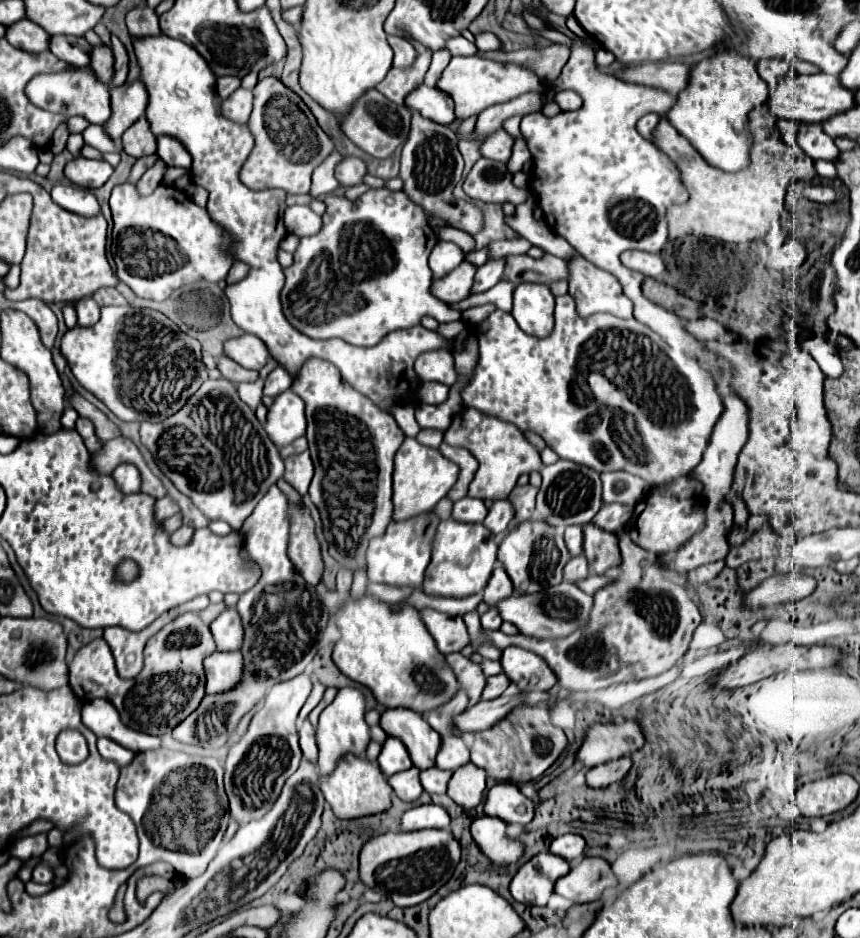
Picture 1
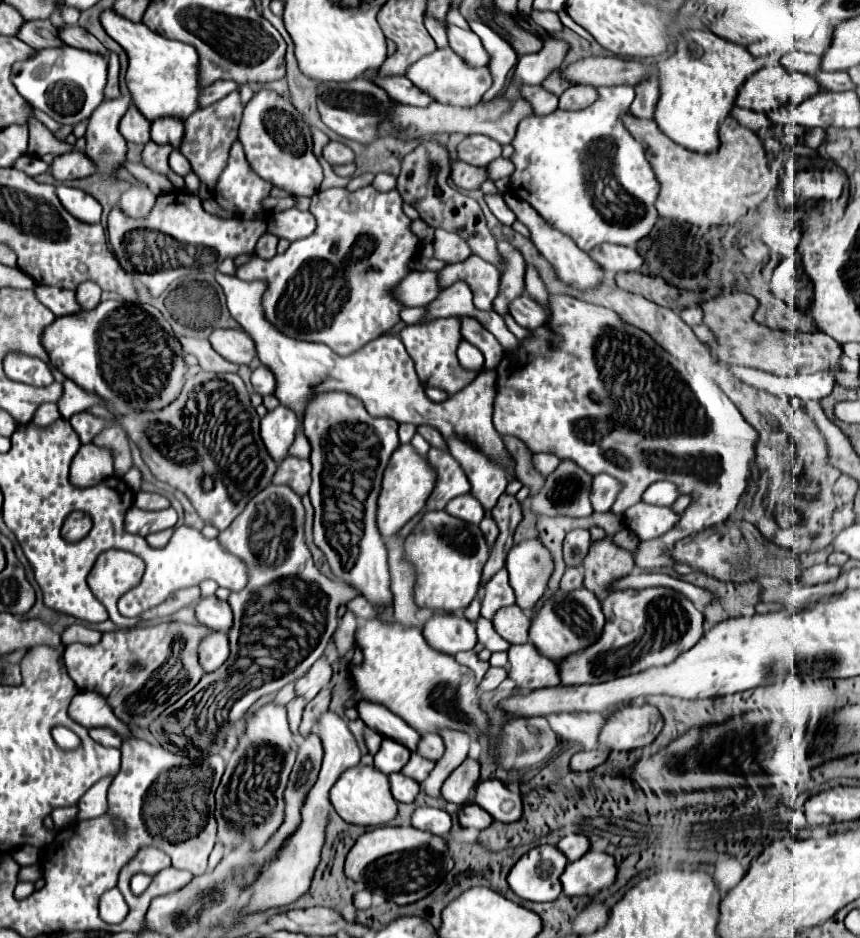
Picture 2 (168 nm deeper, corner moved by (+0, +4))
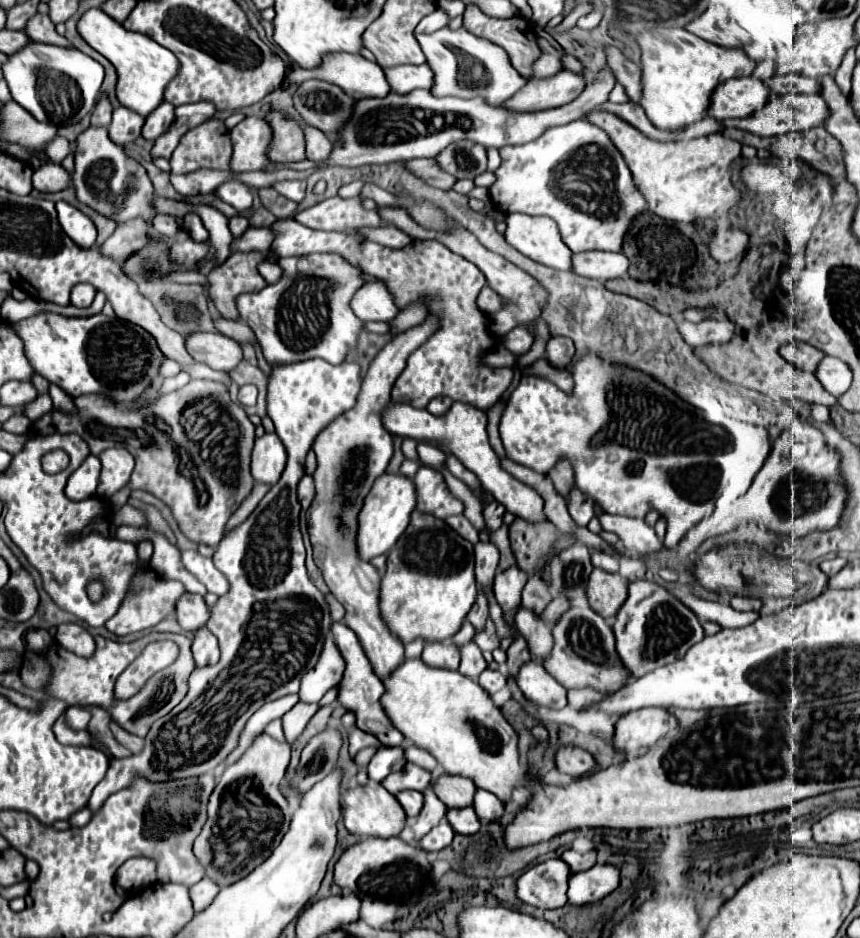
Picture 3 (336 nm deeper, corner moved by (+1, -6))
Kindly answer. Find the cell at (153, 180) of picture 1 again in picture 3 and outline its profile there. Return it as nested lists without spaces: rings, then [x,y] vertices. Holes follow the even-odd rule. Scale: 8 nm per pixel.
[[[142,218],[128,220],[126,224],[120,224],[102,246],[98,246],[98,252],[118,264],[124,264],[132,254],[144,248],[146,234],[148,224]]]

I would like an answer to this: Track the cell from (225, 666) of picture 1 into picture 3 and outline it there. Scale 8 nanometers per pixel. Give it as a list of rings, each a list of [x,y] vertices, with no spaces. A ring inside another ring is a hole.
[[[206,626],[196,630],[194,642],[192,642],[192,654],[194,654],[196,666],[206,666],[206,664],[218,662],[218,656],[220,656],[218,640]]]

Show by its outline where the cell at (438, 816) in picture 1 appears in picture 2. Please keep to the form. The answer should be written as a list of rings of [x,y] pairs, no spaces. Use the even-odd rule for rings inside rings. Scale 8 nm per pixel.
[[[421,806],[413,812],[411,826],[419,828],[419,830],[427,830],[431,834],[443,836],[451,830],[451,816],[445,810],[431,808],[431,806]]]

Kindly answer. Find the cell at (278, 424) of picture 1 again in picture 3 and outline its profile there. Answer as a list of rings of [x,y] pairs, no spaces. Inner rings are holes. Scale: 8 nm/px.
[[[264,434],[262,438],[256,440],[250,462],[250,472],[256,482],[268,486],[276,484],[280,480],[284,464],[286,464],[286,450],[276,434]]]

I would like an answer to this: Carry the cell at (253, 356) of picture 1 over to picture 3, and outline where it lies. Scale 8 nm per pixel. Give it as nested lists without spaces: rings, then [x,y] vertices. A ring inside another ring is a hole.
[[[194,332],[186,336],[186,350],[196,362],[208,364],[214,370],[224,370],[224,372],[234,370],[242,360],[240,344],[218,332],[214,334]]]

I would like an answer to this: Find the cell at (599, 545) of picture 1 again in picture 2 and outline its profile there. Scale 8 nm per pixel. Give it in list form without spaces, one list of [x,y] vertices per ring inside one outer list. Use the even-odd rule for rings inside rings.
[[[603,538],[591,544],[589,554],[583,560],[585,568],[585,586],[601,596],[607,586],[607,582],[621,578],[623,574],[629,574],[633,570],[633,554],[625,548],[611,542],[611,538]]]

